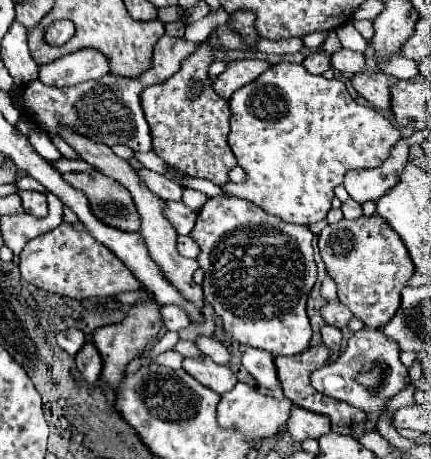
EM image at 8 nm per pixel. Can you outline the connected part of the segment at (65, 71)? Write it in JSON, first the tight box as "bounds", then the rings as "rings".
{"bounds":[38,50,108,86],"rings":[[[78,50],[40,66],[38,78],[48,86],[74,86],[108,74],[108,60],[100,50]]]}

